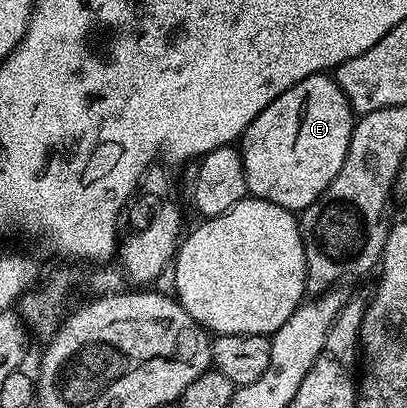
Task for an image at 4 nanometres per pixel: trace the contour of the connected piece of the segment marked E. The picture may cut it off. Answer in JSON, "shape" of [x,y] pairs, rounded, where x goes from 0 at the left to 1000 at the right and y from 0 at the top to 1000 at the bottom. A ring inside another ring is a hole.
{"shape":[[[803,179],[752,186],[722,216],[703,216],[693,235],[683,235],[600,319],[585,348],[585,365],[600,395],[609,475],[622,485],[641,485],[663,500],[683,500],[720,520],[744,520],[830,431],[830,412],[850,392],[850,373],[860,363],[860,333],[870,306],[870,282],[840,216],[823,189]]]}

